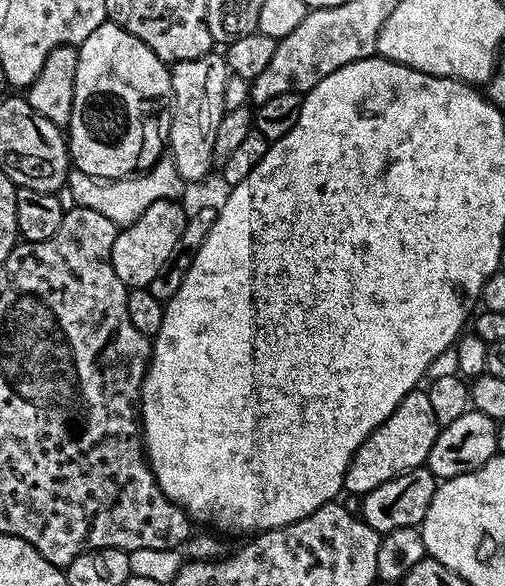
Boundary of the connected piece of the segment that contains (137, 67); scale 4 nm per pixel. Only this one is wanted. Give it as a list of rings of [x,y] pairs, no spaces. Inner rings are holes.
[[[105,21],[102,25],[98,25],[98,29],[94,29],[94,33],[90,33],[90,37],[86,37],[86,41],[79,44],[78,47],[78,73],[74,81],[72,119],[66,128],[66,142],[71,166],[82,173],[93,175],[96,179],[127,179],[129,175],[135,175],[137,172],[146,171],[148,168],[154,166],[156,160],[161,158],[162,152],[166,147],[166,139],[162,134],[162,119],[160,123],[160,114],[163,111],[165,114],[169,110],[171,97],[172,72],[169,64],[163,63],[145,43],[138,41],[138,37],[134,37],[126,29],[119,27],[117,23]]]

